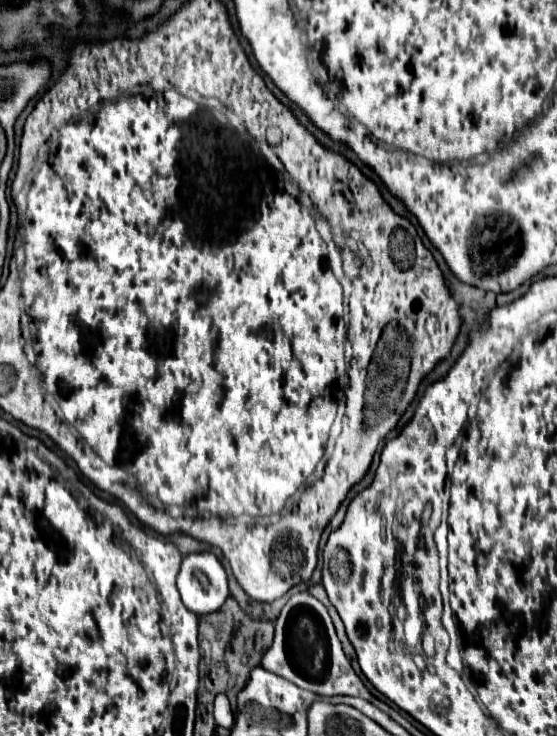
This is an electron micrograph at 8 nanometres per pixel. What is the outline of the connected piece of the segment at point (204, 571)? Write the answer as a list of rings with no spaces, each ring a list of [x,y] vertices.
[[[212,552],[188,554],[182,560],[178,574],[178,590],[188,610],[198,616],[220,610],[230,596],[228,574],[222,562]]]

